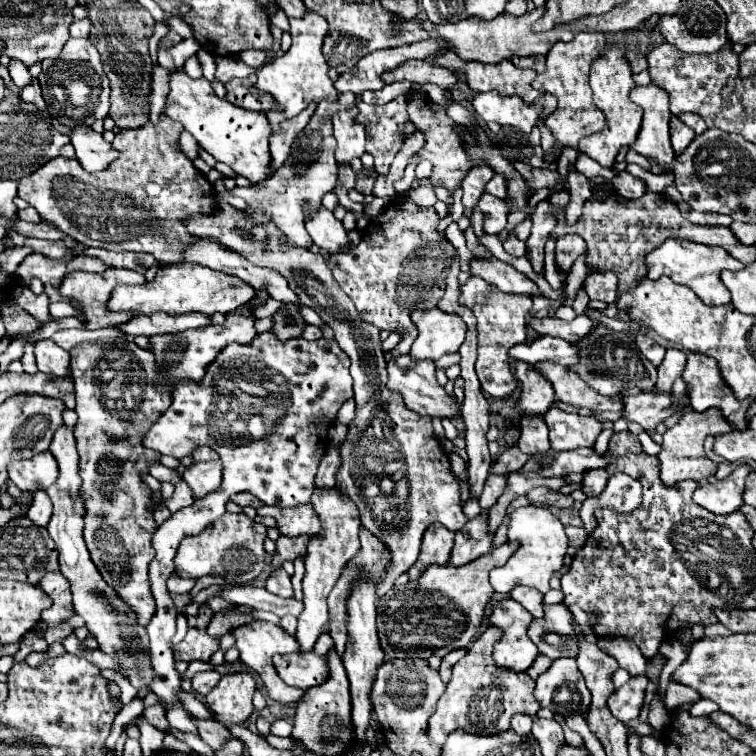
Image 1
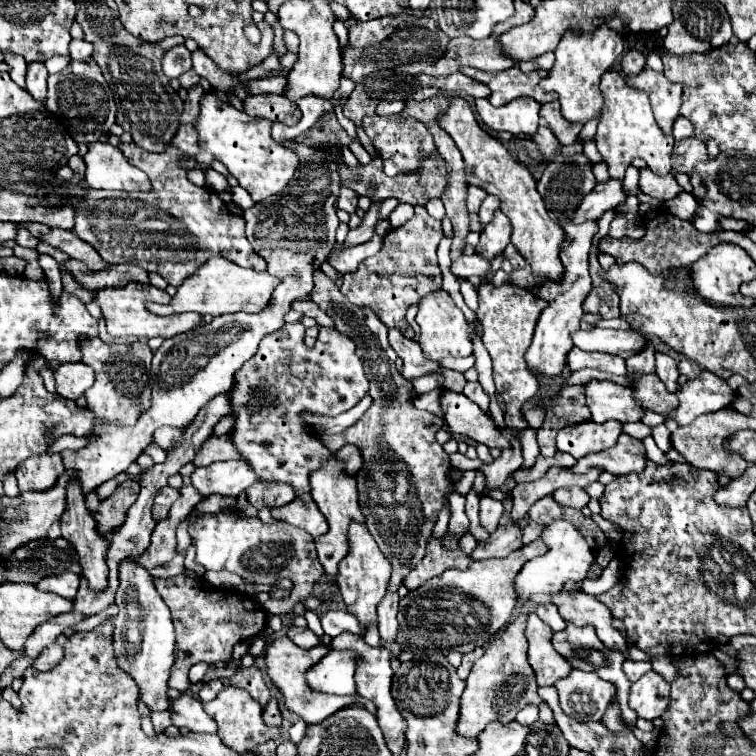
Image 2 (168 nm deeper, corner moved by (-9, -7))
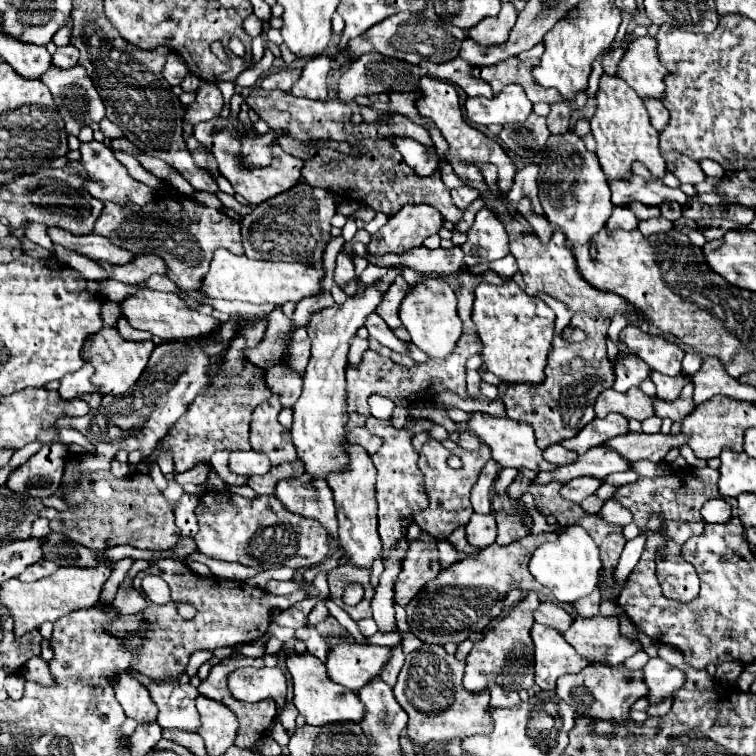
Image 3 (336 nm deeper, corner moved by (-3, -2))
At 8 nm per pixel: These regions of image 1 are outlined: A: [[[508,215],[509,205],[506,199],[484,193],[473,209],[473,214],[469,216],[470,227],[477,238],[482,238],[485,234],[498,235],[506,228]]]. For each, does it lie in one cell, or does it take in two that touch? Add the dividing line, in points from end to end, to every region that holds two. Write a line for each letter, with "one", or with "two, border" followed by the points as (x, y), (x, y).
A: two, border (476, 207), (482, 213), (482, 228), (486, 233)

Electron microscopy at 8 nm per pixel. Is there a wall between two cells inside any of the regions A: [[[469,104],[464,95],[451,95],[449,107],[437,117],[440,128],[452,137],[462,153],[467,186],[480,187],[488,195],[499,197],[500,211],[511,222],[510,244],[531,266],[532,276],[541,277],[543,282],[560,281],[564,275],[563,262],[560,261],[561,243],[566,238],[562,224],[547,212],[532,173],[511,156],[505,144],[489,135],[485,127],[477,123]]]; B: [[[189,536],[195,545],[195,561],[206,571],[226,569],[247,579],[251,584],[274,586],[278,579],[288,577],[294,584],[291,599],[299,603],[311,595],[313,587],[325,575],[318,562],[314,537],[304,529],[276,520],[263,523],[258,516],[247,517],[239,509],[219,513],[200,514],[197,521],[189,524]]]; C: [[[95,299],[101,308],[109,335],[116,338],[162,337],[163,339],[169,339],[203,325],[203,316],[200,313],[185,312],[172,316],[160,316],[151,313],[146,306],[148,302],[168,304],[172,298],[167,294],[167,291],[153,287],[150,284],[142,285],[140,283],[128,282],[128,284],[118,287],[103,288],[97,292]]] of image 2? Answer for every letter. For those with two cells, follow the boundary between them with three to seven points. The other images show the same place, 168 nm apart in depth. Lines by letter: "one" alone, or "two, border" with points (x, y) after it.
A: one
B: one
C: one

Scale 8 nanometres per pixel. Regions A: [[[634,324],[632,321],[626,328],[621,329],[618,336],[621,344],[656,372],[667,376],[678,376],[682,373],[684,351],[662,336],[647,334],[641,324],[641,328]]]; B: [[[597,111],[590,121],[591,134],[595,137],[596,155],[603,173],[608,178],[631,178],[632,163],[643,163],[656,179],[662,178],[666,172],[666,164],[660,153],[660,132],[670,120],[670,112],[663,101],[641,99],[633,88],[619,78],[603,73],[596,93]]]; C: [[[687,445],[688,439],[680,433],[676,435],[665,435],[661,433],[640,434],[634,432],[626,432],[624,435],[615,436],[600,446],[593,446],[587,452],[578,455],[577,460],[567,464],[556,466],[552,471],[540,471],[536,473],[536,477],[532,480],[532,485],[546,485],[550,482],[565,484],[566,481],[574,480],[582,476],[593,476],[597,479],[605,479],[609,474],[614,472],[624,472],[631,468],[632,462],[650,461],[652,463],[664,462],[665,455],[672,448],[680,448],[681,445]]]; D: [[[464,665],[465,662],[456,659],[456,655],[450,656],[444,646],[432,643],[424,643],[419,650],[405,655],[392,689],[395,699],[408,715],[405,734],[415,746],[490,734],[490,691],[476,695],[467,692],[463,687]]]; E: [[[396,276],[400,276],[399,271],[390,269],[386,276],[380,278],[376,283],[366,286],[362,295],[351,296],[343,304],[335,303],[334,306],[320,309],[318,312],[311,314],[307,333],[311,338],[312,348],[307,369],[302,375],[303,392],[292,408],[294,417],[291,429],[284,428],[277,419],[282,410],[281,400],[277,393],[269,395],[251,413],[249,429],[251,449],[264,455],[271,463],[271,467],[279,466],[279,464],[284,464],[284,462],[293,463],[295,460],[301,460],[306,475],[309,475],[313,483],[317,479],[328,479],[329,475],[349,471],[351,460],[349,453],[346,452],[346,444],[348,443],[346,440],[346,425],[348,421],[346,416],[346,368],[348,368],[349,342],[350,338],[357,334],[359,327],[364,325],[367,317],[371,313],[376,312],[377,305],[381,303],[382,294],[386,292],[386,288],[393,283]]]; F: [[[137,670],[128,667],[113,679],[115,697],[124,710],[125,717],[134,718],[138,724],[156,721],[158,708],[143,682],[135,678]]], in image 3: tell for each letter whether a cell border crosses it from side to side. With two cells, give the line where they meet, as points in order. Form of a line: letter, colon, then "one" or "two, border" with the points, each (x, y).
A: one
B: two, border (644, 100), (644, 106), (652, 125), (659, 132)
C: two, border (601, 445), (608, 447), (631, 463)
D: one
E: two, border (290, 430), (289, 435), (298, 459)
F: one

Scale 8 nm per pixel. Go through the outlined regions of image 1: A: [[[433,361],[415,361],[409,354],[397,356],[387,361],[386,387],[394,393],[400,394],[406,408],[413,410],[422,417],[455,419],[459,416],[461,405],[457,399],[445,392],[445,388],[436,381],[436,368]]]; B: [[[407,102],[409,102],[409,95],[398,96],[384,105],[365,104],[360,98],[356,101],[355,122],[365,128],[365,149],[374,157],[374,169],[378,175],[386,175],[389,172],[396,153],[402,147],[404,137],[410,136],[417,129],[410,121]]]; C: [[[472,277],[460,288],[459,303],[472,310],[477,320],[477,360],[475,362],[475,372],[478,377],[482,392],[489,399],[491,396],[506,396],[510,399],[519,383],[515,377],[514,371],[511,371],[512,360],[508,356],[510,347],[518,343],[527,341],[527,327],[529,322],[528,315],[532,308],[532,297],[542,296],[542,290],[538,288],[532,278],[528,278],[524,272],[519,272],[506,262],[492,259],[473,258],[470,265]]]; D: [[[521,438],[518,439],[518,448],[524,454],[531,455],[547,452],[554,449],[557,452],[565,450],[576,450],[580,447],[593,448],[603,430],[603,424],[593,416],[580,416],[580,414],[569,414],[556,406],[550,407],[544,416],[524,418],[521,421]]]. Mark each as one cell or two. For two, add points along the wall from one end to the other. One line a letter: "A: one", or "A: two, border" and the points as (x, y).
A: one
B: one
C: two, border (473, 275), (475, 274), (507, 292), (523, 292), (532, 296)
D: two, border (542, 416), (548, 431), (548, 440), (551, 448)

